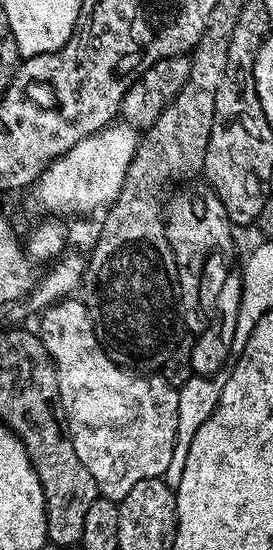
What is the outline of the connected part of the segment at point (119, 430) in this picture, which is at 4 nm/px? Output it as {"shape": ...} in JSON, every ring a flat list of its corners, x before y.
{"shape":[[68,299,44,309,38,318,37,332,43,346,55,363,59,403,65,418,68,434,77,451,77,459,85,463,85,471,93,475,100,494,110,501,120,502,141,479,162,477,173,459,177,439,177,399,179,390,163,381,159,375,144,375,116,363,105,352,91,322,91,310,82,300]]}

